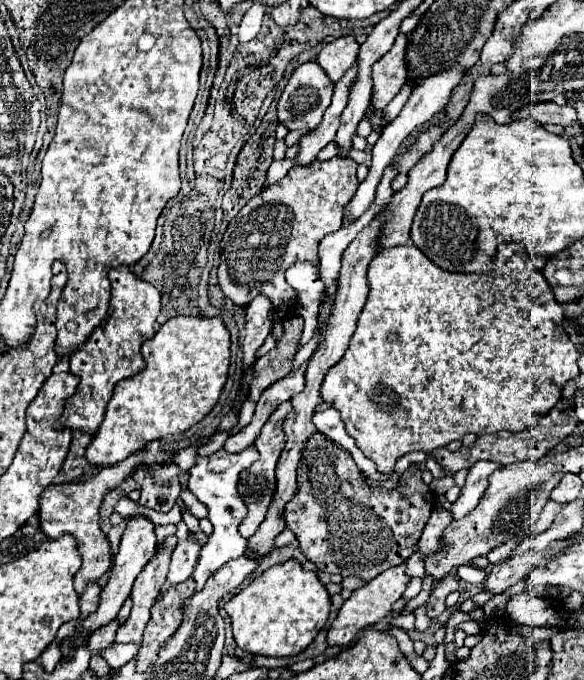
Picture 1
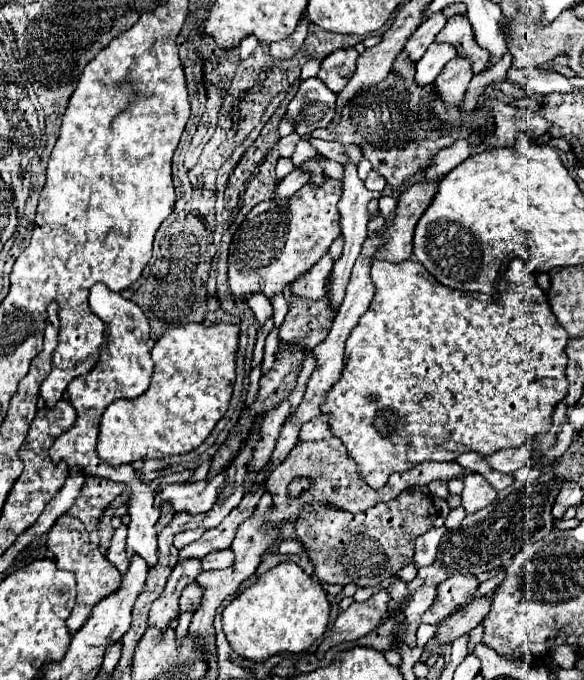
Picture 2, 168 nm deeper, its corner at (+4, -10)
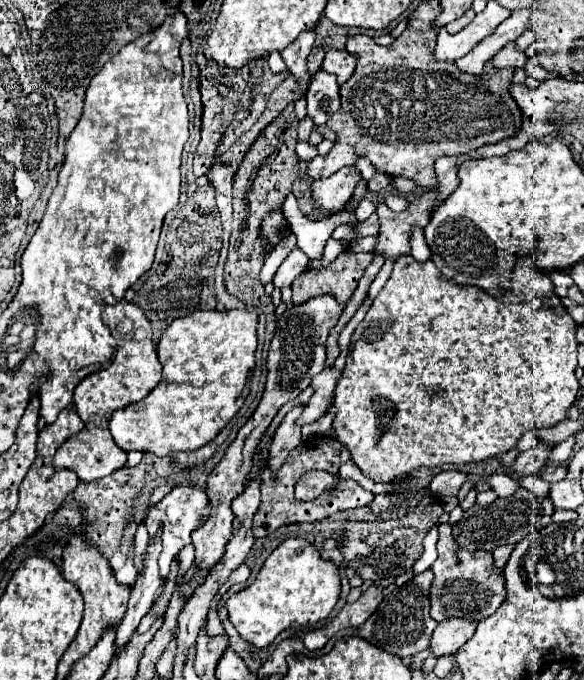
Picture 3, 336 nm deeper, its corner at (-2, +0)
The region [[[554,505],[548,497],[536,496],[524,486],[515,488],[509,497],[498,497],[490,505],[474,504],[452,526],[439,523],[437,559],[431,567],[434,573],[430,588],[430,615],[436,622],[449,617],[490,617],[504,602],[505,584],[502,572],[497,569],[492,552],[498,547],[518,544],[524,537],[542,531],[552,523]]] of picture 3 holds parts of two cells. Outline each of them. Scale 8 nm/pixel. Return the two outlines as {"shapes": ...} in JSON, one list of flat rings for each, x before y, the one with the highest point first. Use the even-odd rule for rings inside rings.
{"shapes":[[[524,486,515,488,509,497,498,497,490,505,474,504,453,525,452,537,459,548,470,552,483,551,492,553,494,549,508,544,518,544,524,537,542,531,552,523,554,505,548,497,536,496]],[[439,523,437,559,431,567,434,579,430,588,430,615,436,622,449,617,477,618,477,620,490,617,506,597,503,570,496,568,492,553,482,550,470,552,459,548,452,537,452,530,452,524]]]}

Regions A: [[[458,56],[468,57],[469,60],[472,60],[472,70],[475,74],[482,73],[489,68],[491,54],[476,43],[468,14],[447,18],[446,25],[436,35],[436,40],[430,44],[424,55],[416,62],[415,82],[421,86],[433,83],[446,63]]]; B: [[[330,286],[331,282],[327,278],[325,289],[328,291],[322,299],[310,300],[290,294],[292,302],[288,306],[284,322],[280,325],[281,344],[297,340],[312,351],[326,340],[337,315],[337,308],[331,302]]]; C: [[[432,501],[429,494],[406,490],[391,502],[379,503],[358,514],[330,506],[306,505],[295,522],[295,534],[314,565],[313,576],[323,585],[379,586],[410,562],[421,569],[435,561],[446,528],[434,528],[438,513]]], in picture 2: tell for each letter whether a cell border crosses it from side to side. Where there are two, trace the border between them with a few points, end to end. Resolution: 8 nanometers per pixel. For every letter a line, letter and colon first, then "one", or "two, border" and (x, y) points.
A: two, border (435, 41), (450, 42), (456, 48), (459, 55)
B: one
C: two, border (433, 528), (423, 532), (414, 540), (413, 561)

